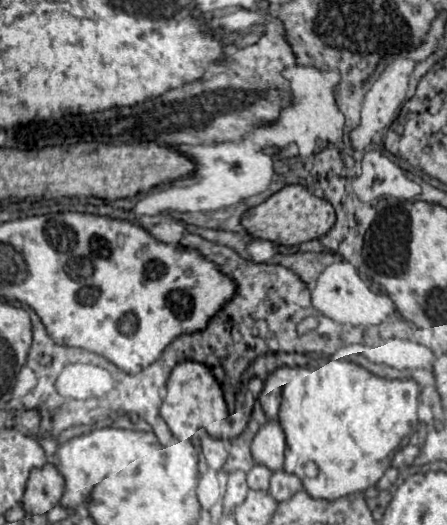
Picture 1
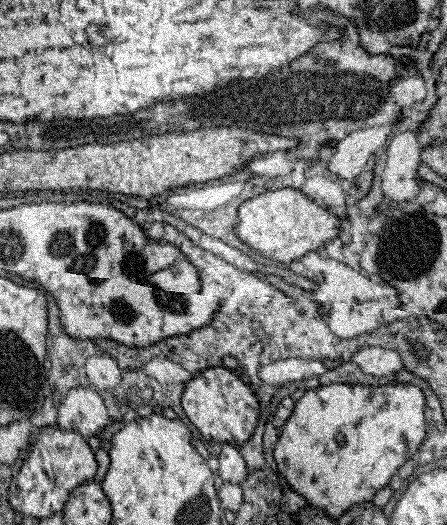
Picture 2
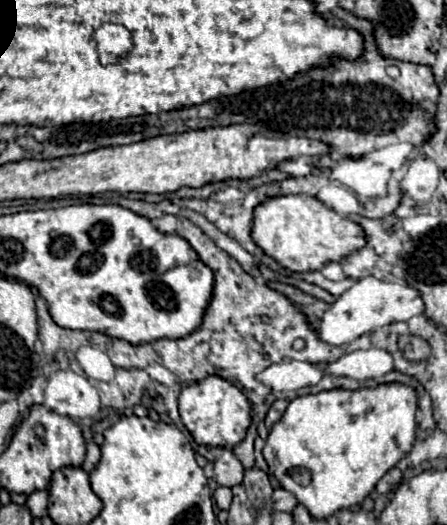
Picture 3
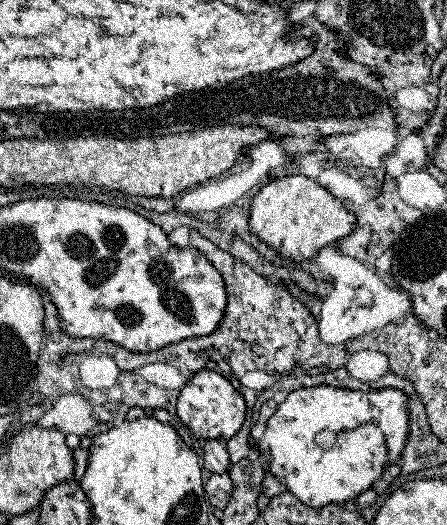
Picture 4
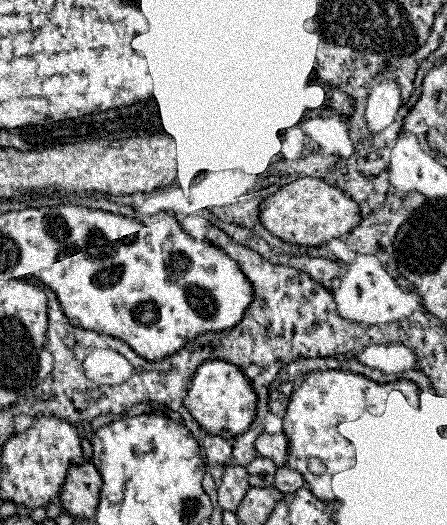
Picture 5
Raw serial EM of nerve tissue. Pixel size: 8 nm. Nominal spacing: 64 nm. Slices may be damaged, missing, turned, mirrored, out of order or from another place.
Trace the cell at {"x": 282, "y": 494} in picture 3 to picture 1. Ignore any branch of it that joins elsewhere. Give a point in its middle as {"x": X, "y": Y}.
{"x": 283, "y": 487}

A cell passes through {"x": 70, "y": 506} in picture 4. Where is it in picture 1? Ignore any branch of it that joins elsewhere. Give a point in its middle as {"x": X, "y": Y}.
{"x": 43, "y": 496}

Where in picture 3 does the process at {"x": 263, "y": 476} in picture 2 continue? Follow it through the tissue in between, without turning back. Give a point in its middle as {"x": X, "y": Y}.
{"x": 250, "y": 518}

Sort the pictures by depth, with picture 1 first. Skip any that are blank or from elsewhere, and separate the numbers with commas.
1, 5, 4, 2, 3

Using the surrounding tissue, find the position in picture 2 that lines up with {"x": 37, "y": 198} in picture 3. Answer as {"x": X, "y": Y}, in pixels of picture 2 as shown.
{"x": 39, "y": 191}

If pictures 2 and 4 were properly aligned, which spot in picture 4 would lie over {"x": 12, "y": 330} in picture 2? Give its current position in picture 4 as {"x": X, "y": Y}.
{"x": 8, "y": 328}

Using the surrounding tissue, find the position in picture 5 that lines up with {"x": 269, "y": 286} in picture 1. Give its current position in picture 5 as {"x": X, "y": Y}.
{"x": 293, "y": 290}

